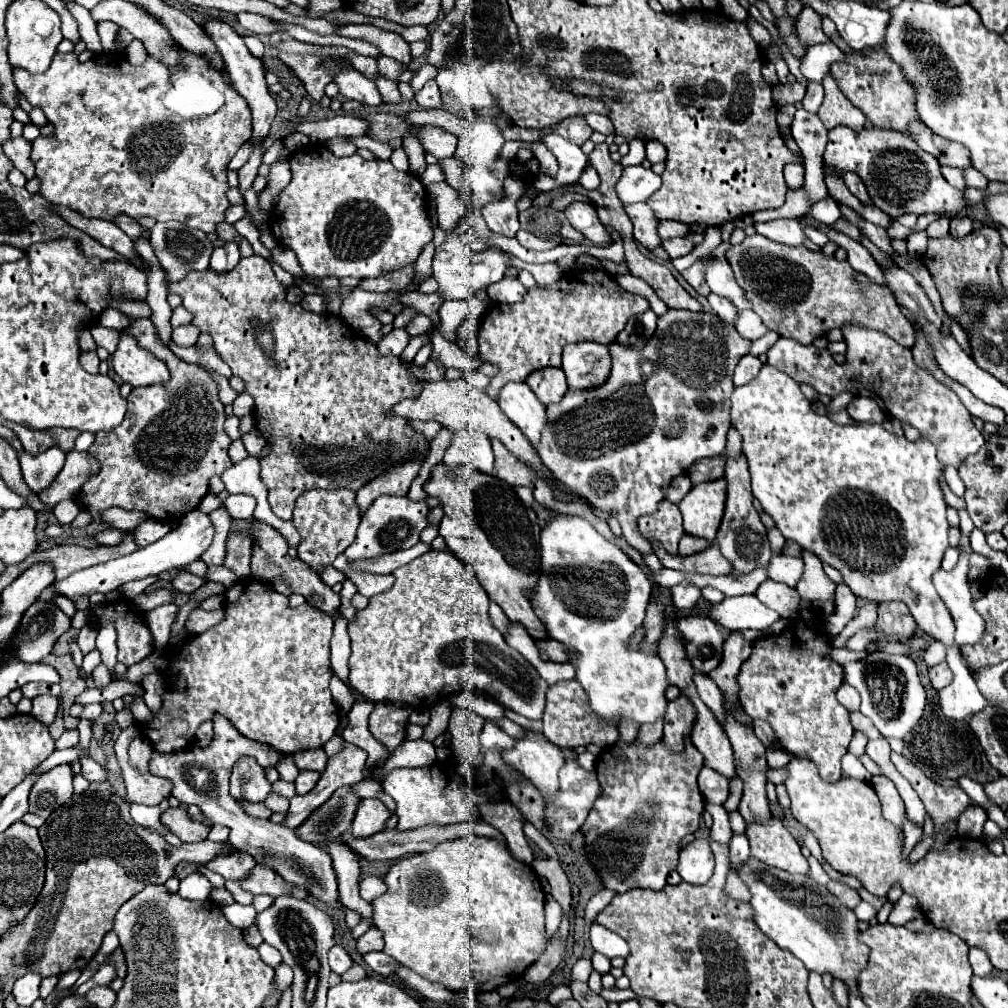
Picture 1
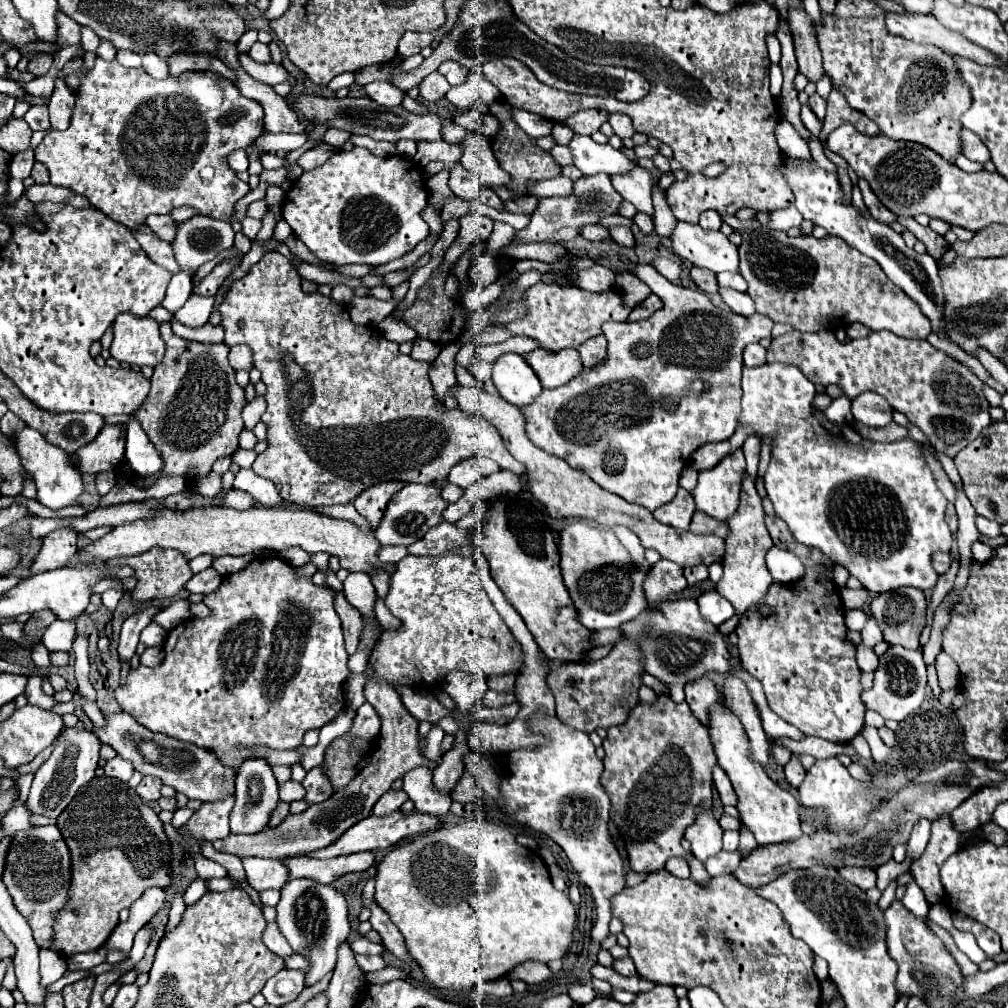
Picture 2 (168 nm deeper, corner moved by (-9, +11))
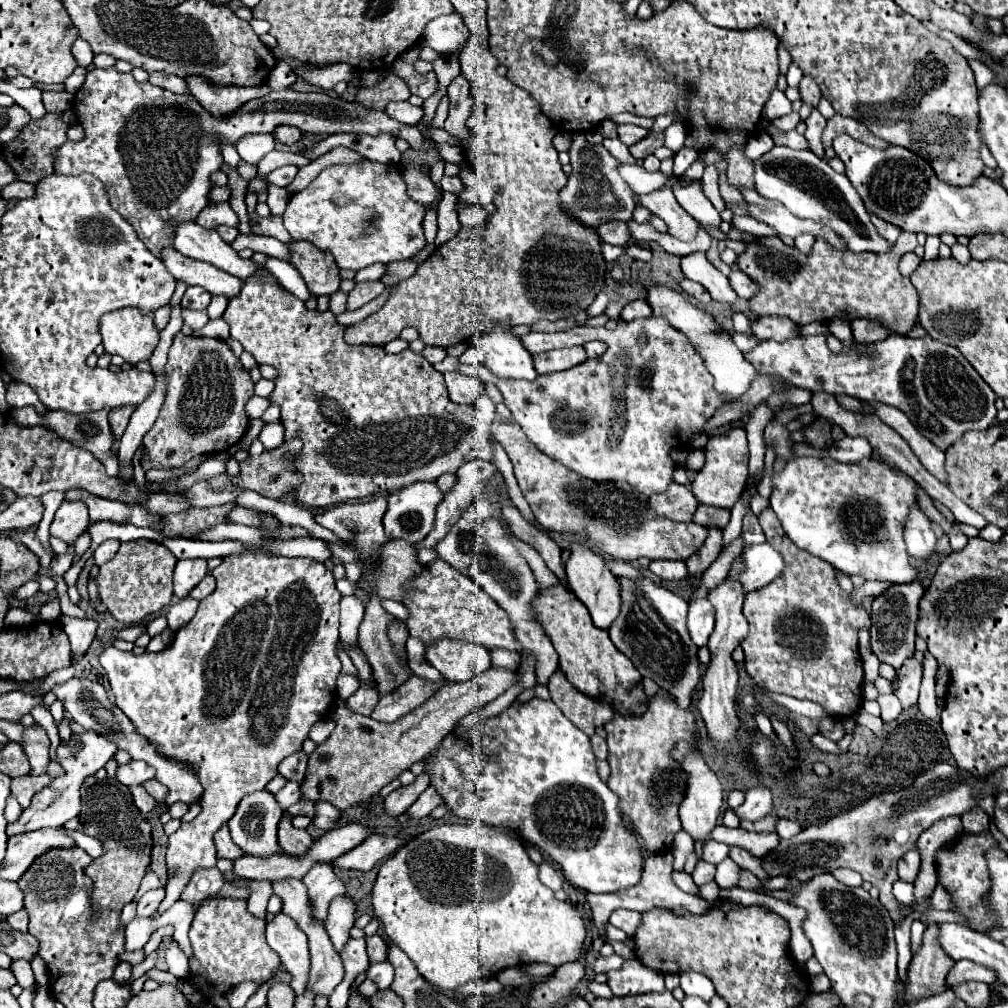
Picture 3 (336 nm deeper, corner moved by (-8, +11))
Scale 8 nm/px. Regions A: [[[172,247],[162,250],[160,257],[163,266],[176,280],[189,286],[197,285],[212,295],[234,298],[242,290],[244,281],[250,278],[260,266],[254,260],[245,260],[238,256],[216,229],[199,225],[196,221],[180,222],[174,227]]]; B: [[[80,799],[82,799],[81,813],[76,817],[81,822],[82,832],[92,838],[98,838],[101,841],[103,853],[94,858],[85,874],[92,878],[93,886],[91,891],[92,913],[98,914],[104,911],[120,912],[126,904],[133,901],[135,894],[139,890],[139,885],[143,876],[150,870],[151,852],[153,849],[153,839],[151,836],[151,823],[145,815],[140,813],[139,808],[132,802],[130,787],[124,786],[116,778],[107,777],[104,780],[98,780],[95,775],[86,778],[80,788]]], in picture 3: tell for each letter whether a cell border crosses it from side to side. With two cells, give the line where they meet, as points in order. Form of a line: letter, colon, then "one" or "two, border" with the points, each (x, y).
A: two, border (172, 247), (184, 255), (211, 263), (244, 280)
B: one

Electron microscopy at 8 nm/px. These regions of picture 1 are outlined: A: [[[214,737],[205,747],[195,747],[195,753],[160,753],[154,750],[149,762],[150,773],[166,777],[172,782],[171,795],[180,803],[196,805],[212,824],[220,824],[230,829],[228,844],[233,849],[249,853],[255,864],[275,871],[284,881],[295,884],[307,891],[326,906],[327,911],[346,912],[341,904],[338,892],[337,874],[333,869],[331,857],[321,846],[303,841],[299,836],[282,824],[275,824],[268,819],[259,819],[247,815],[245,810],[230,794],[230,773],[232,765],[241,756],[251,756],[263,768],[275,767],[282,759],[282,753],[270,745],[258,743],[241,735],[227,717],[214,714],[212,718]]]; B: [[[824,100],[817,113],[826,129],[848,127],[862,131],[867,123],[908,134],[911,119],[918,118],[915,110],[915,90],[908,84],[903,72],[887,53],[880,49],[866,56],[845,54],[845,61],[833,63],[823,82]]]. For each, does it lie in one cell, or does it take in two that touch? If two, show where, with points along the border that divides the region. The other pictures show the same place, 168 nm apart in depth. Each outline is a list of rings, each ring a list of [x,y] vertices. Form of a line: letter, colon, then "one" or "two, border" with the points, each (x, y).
A: one
B: two, border (830, 73), (834, 76), (844, 95), (862, 111), (868, 122)

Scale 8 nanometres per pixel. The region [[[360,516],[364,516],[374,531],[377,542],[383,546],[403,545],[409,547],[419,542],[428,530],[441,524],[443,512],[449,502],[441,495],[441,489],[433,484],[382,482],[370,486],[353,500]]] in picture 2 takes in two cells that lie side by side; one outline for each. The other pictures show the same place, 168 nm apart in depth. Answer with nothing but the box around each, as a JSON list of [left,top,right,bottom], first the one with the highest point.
[[353,481,404,531],[374,483,449,547]]

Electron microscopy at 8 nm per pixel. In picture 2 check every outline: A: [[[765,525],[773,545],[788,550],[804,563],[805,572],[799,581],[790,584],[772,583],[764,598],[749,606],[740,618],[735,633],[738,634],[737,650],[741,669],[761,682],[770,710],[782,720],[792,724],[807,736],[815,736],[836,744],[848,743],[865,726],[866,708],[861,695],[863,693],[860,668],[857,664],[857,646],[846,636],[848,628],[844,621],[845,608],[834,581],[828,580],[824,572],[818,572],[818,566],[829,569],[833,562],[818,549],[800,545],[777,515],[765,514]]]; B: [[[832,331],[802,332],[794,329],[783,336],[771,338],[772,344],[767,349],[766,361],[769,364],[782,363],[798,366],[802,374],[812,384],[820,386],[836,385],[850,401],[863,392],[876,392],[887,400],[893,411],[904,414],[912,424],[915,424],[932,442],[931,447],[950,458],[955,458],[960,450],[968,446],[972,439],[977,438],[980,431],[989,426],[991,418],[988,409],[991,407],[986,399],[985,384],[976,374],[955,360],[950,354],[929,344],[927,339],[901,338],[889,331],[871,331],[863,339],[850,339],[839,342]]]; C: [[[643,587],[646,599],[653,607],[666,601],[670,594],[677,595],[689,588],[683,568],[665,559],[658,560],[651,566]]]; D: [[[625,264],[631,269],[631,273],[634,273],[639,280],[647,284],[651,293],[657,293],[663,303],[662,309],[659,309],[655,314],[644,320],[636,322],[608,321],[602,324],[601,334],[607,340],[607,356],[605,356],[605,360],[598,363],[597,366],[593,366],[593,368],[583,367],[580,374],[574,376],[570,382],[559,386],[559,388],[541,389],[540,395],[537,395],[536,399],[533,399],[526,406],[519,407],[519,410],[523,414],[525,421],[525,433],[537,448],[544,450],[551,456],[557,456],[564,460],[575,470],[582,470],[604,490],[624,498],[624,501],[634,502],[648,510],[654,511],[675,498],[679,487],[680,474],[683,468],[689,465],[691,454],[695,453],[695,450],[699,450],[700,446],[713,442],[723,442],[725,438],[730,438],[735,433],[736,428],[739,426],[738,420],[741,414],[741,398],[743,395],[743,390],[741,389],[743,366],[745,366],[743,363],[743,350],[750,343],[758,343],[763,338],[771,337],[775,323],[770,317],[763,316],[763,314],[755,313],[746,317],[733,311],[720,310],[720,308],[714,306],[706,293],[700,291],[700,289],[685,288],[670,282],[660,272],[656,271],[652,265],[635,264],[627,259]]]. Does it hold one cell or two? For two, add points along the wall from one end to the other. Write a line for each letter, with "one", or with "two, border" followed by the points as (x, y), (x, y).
A: one
B: one
C: one
D: one

